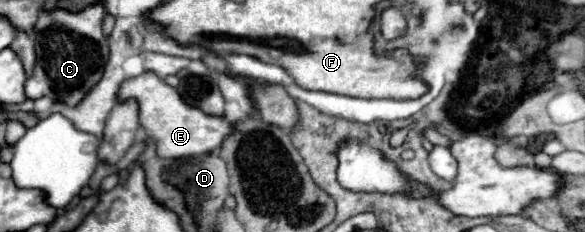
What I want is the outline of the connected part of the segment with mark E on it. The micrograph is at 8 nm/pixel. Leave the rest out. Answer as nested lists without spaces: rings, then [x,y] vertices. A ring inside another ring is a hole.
[[[144,73],[140,77],[128,79],[122,83],[118,99],[130,99],[134,97],[140,105],[140,125],[144,127],[146,135],[152,137],[158,143],[158,155],[160,157],[200,157],[208,155],[222,147],[222,141],[234,133],[234,123],[226,117],[210,117],[208,113],[202,113],[202,109],[194,109],[192,105],[186,105],[180,97],[180,93],[166,85],[160,77],[154,73]]]

